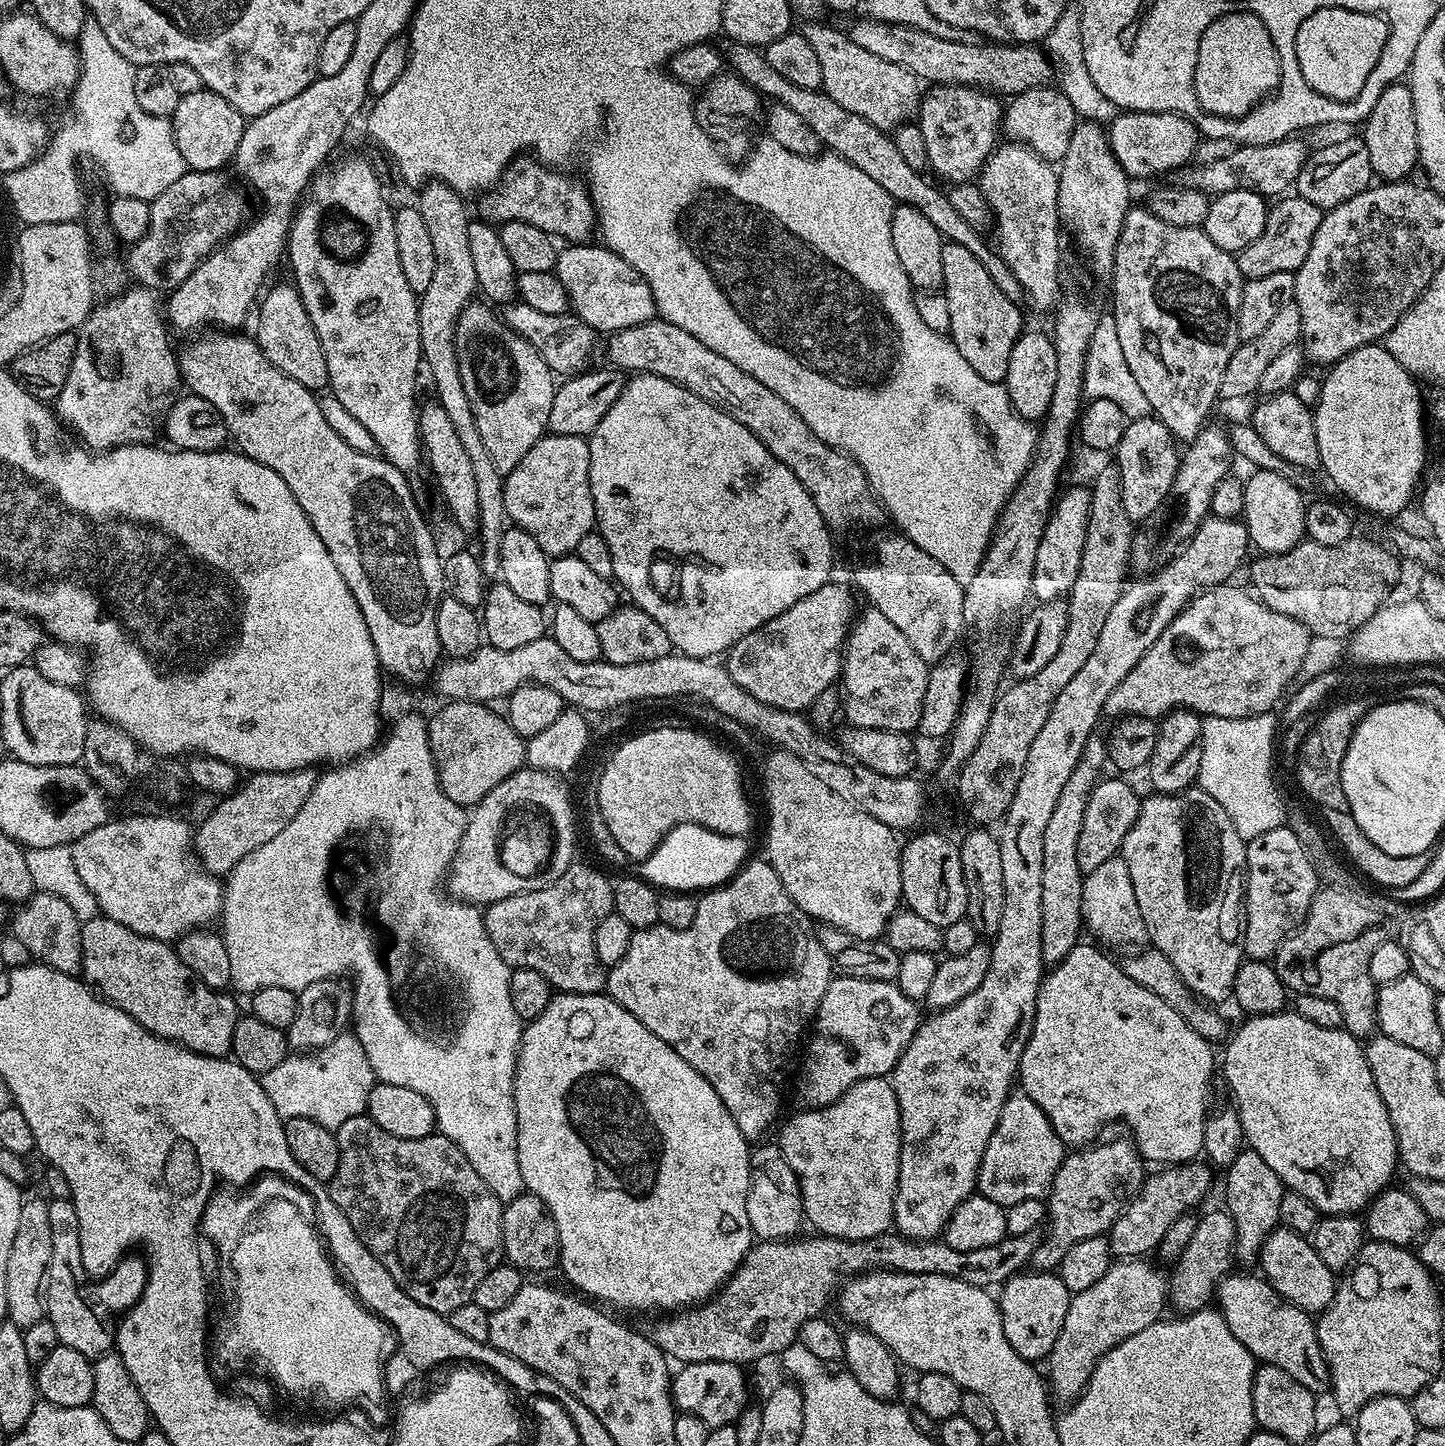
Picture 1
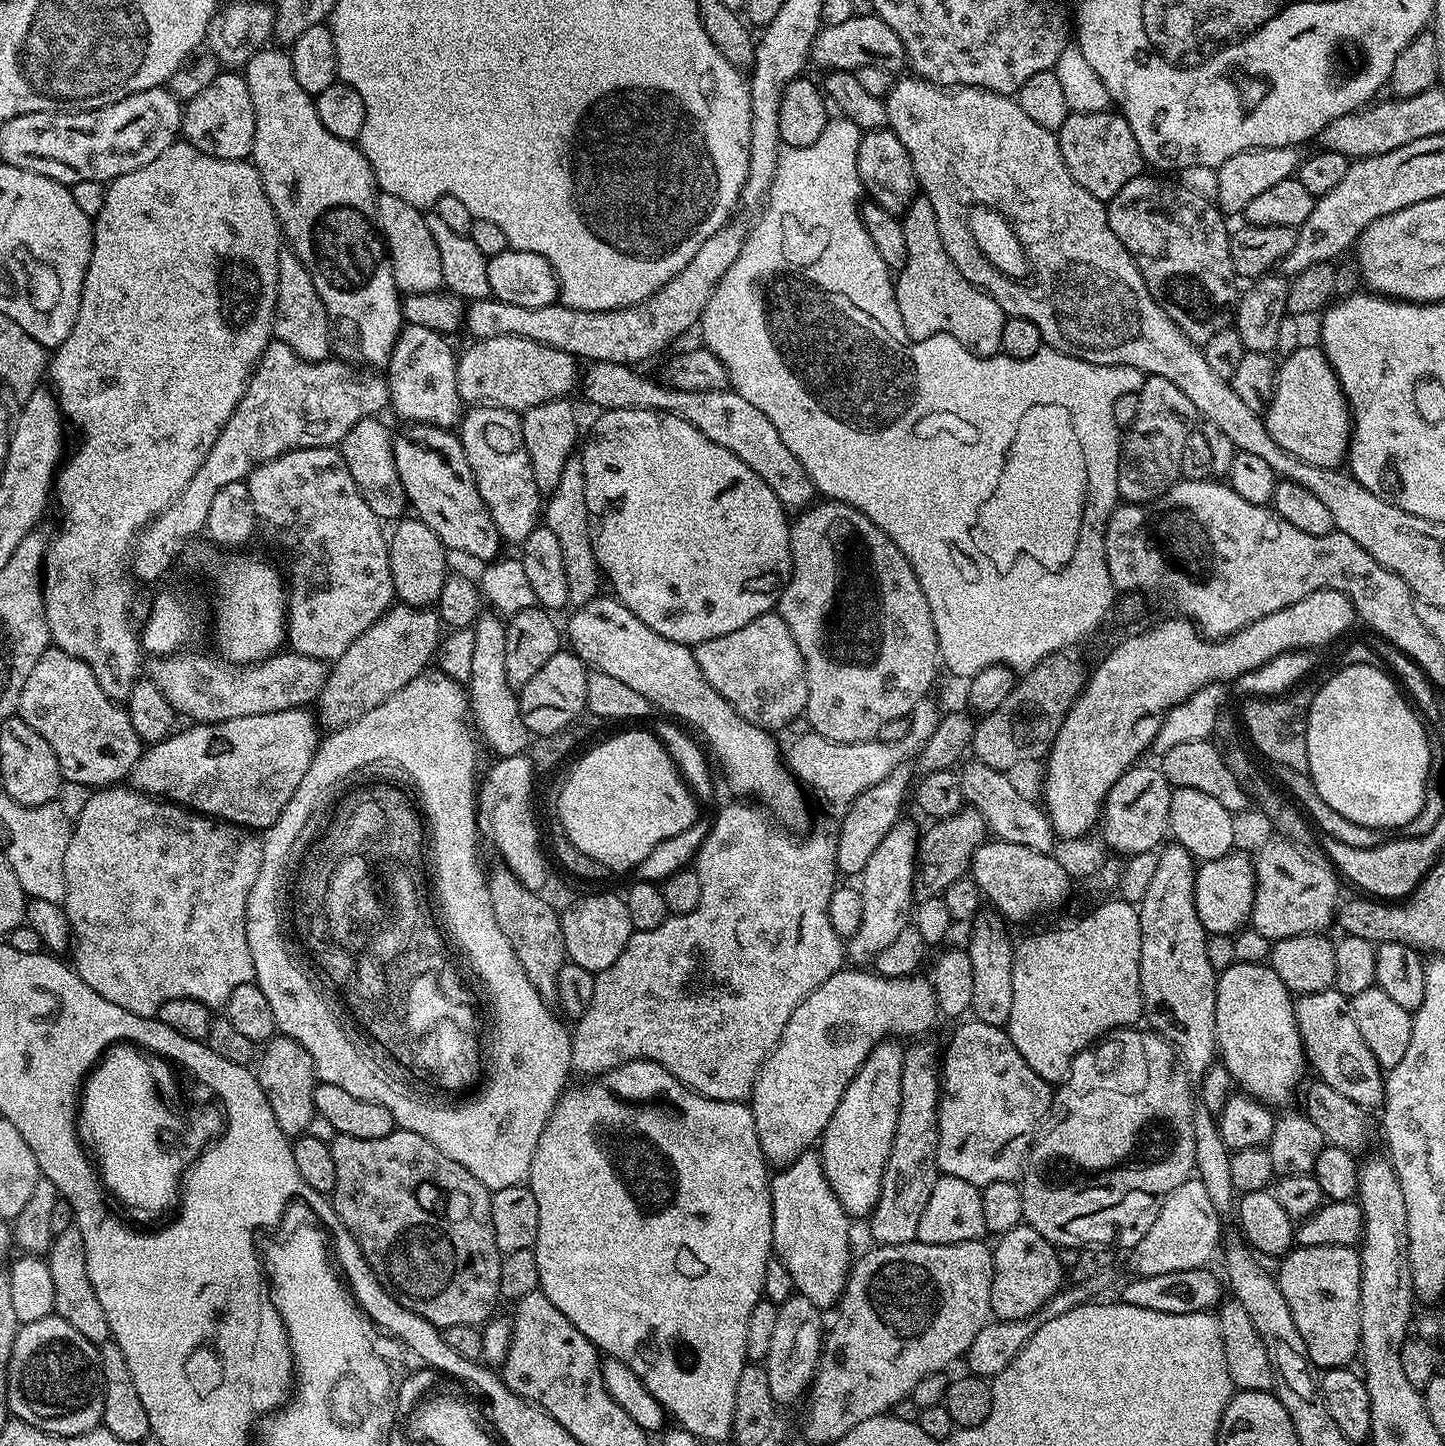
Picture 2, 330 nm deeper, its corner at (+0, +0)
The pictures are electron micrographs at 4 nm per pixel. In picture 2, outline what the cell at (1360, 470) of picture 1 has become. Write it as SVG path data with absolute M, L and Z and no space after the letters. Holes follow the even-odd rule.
M1301 346L1283 357L1276 370L1276 388L1262 419L1270 438L1290 454L1323 468L1340 468L1348 455L1352 418L1348 400L1323 347Z

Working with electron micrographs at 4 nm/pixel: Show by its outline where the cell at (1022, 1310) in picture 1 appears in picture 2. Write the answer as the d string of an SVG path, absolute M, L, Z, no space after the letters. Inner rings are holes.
M1019 1224L999 1237L992 1248L992 1316L997 1320L1027 1320L1035 1317L1042 1305L1062 1287L1062 1269L1056 1248L1029 1224Z

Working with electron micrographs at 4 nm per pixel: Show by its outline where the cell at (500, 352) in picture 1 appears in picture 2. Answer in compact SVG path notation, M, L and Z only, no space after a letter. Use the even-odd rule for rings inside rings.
M472 406L463 413L458 425L458 435L466 450L470 470L476 479L478 494L494 518L501 541L505 545L523 545L542 516L542 493L534 482L530 454L522 438L522 416L509 408Z

